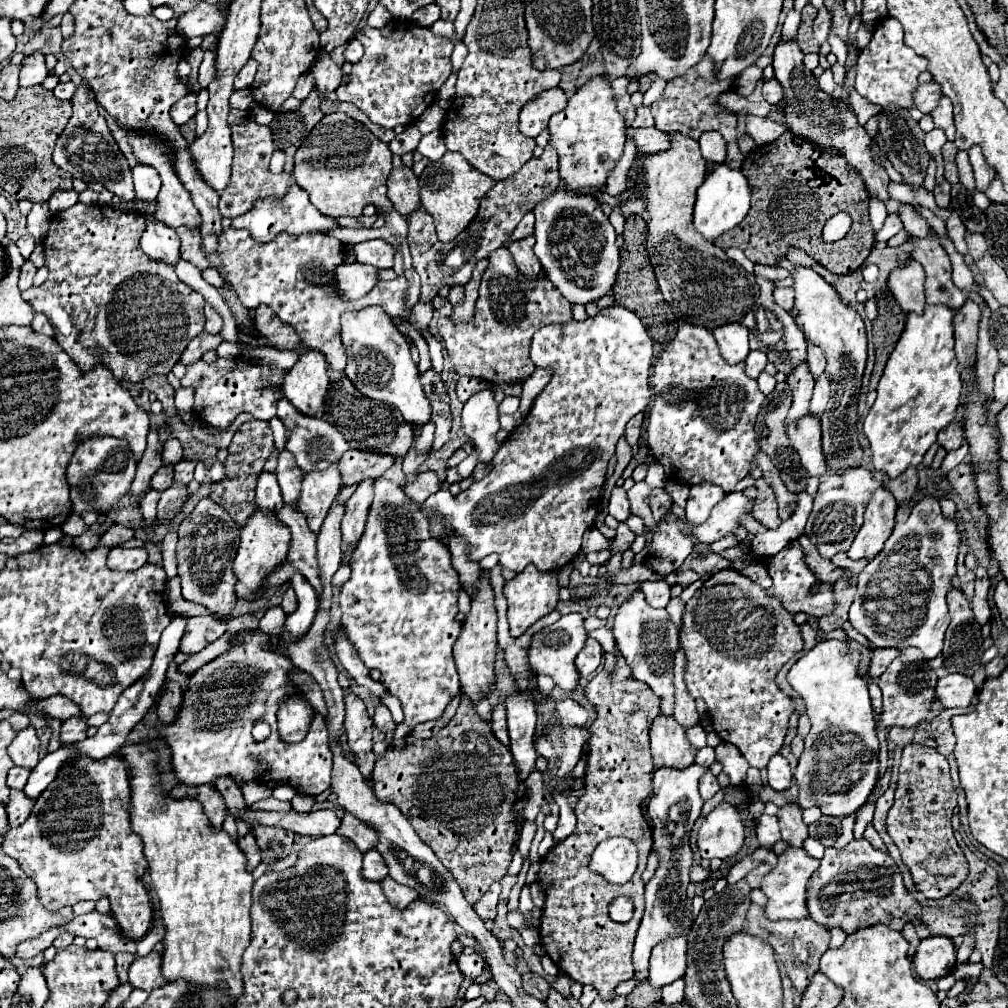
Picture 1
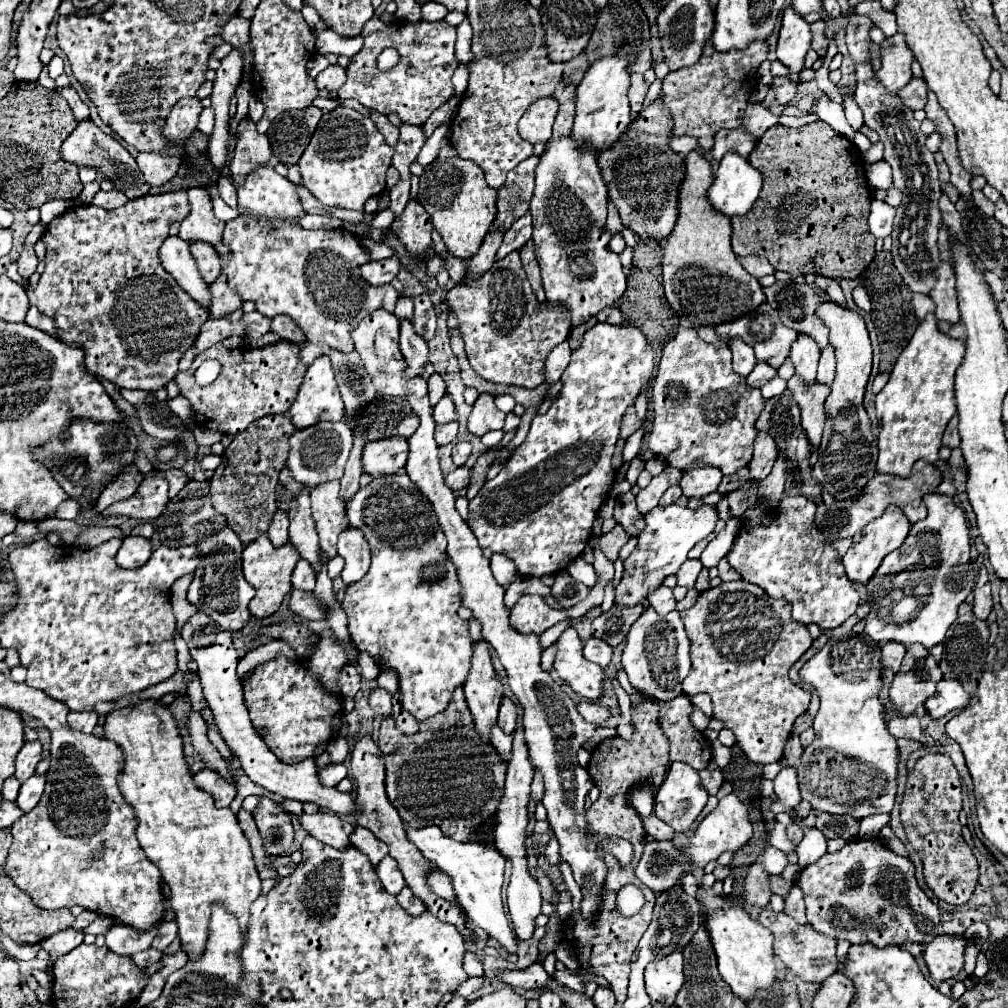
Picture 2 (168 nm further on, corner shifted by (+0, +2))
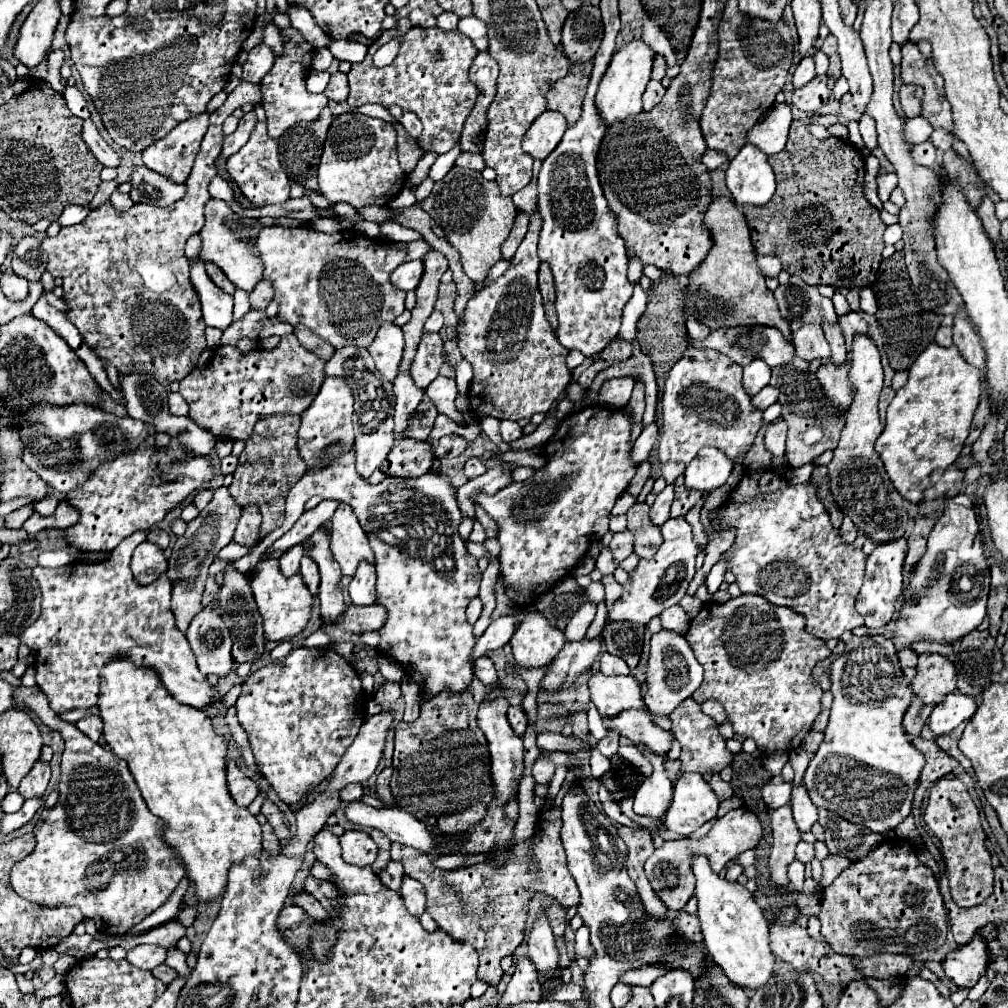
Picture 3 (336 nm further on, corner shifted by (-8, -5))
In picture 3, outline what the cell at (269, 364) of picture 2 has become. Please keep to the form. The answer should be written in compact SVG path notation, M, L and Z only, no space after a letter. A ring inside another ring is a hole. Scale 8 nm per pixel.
M285 335L281 337L279 345L271 351L263 349L253 349L249 353L241 353L237 347L217 347L213 351L211 361L207 367L195 367L185 379L181 379L179 393L189 405L189 417L215 437L229 437L233 441L241 439L247 441L253 425L275 413L291 413L291 415L301 415L317 397L317 391L321 389L321 383L325 379L325 359L313 355L301 343L297 341L295 335Z

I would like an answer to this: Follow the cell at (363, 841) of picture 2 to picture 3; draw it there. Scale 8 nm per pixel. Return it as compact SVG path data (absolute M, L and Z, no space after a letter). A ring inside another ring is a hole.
M391 861L389 867L387 867L379 877L381 877L381 883L383 883L385 887L389 887L389 889L393 889L393 891L399 893L399 889L401 889L401 879L405 877L405 871L403 871L401 863Z

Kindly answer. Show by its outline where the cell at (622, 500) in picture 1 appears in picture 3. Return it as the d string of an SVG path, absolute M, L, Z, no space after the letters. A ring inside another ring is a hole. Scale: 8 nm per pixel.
M635 503L627 511L627 529L635 535L635 553L643 559L651 559L661 545L661 531L649 519L649 505Z

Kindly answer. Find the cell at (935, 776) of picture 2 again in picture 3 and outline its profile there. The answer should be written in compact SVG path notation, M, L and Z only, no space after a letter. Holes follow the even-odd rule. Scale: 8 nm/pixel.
M943 777L933 783L923 819L933 835L941 841L951 895L955 903L959 903L961 907L981 905L993 893L993 863L991 853L985 847L987 835L981 827L979 811L961 779Z

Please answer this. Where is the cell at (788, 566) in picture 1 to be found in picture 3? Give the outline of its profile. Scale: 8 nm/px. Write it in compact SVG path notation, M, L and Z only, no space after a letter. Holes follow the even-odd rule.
M771 467L745 469L741 483L731 491L711 521L715 531L735 529L735 541L725 553L725 561L743 593L761 595L773 605L783 605L801 613L807 619L807 631L823 641L833 637L839 639L845 631L863 625L855 609L855 599L863 583L867 555L855 545L841 541L839 529L831 525L823 503L817 499L815 483L791 485L779 473L771 471Z

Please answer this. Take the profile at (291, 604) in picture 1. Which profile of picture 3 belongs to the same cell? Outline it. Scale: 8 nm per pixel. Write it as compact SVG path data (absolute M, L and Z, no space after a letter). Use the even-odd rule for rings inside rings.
M349 605L343 619L337 623L339 629L353 631L353 633L365 633L365 631L377 631L377 627L385 625L385 607L381 605L367 605L357 607Z

